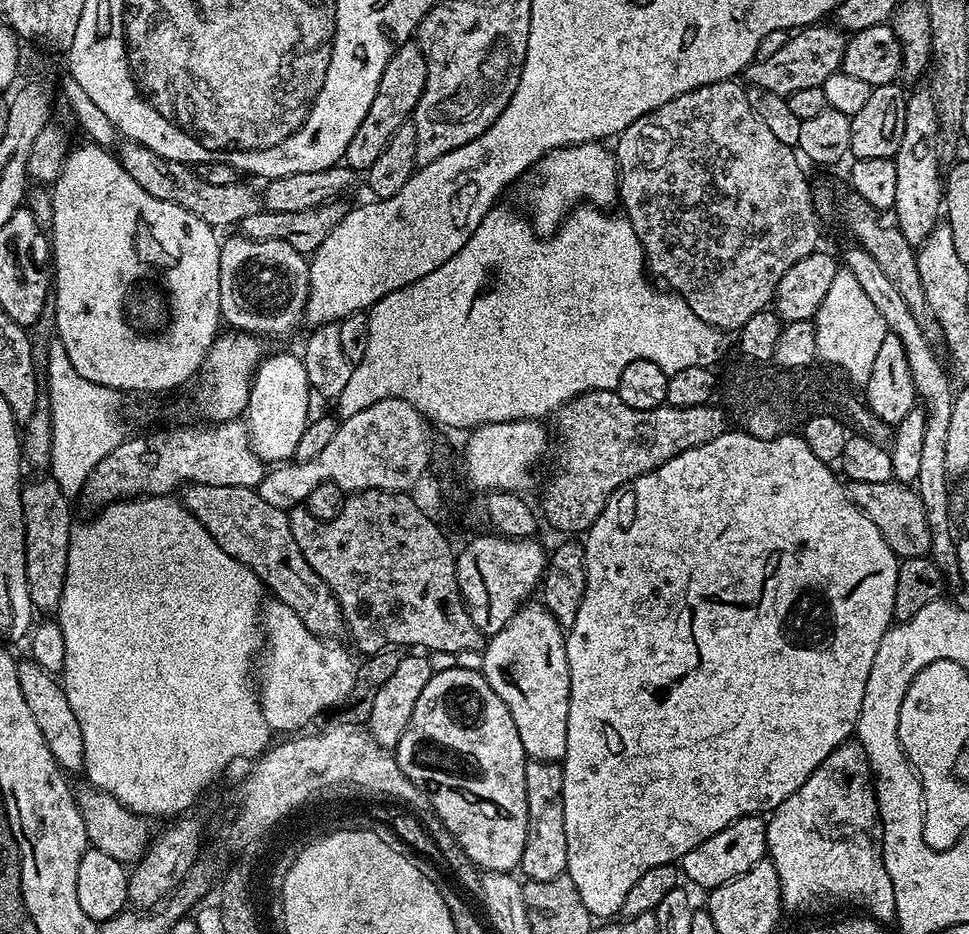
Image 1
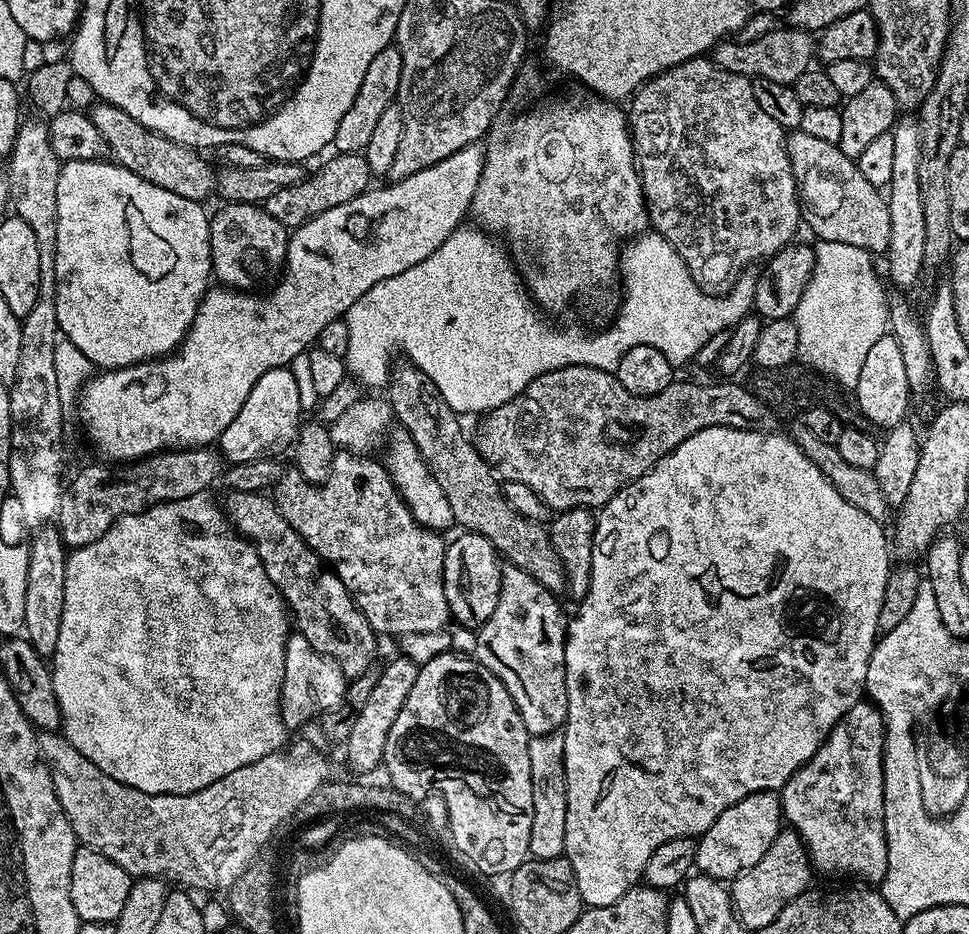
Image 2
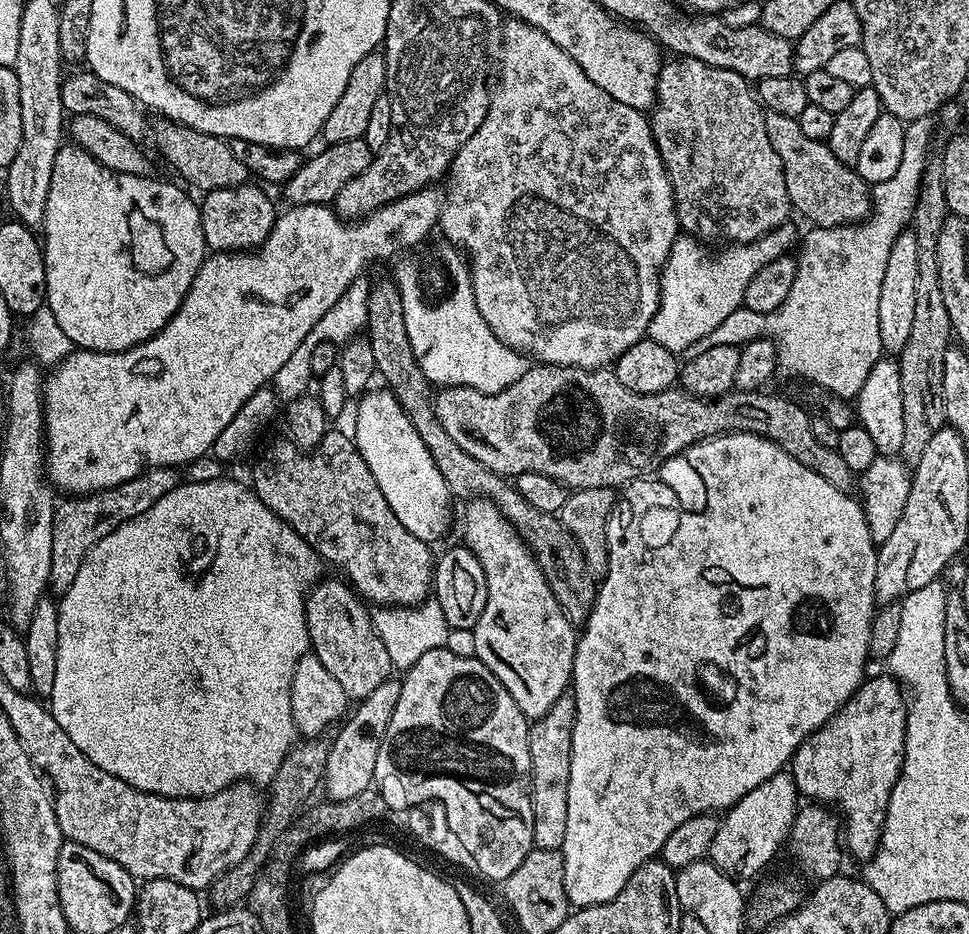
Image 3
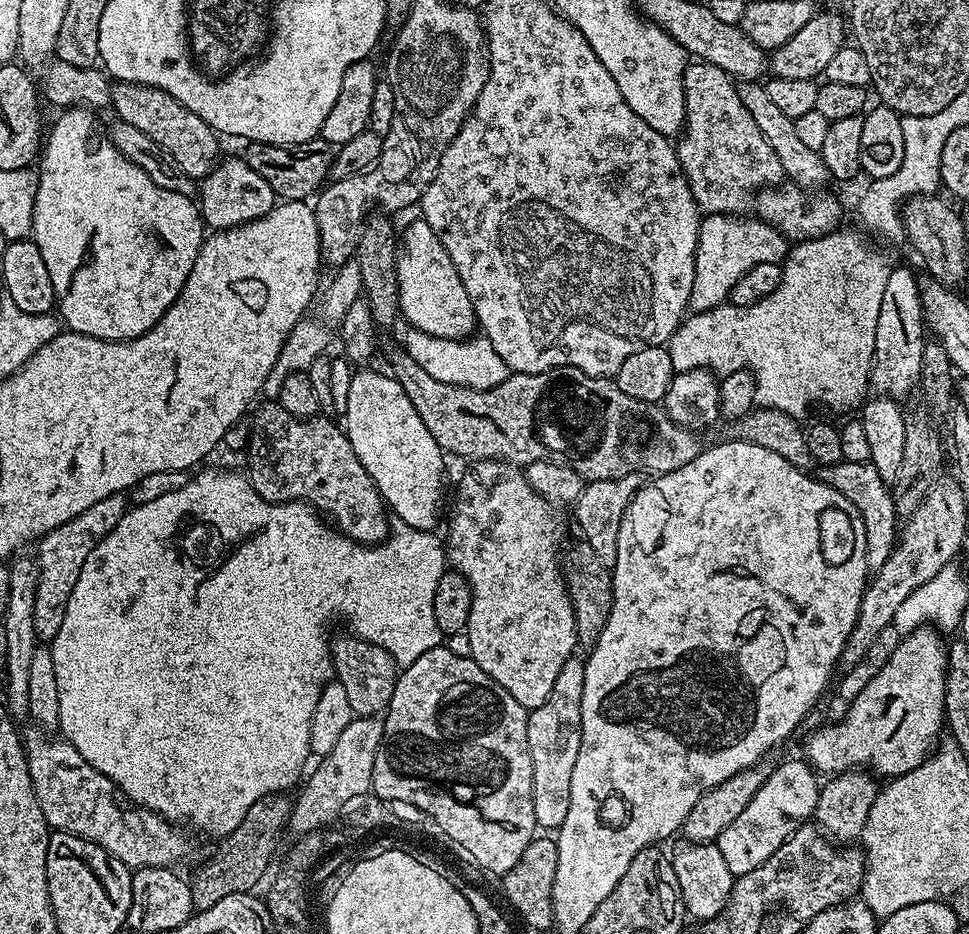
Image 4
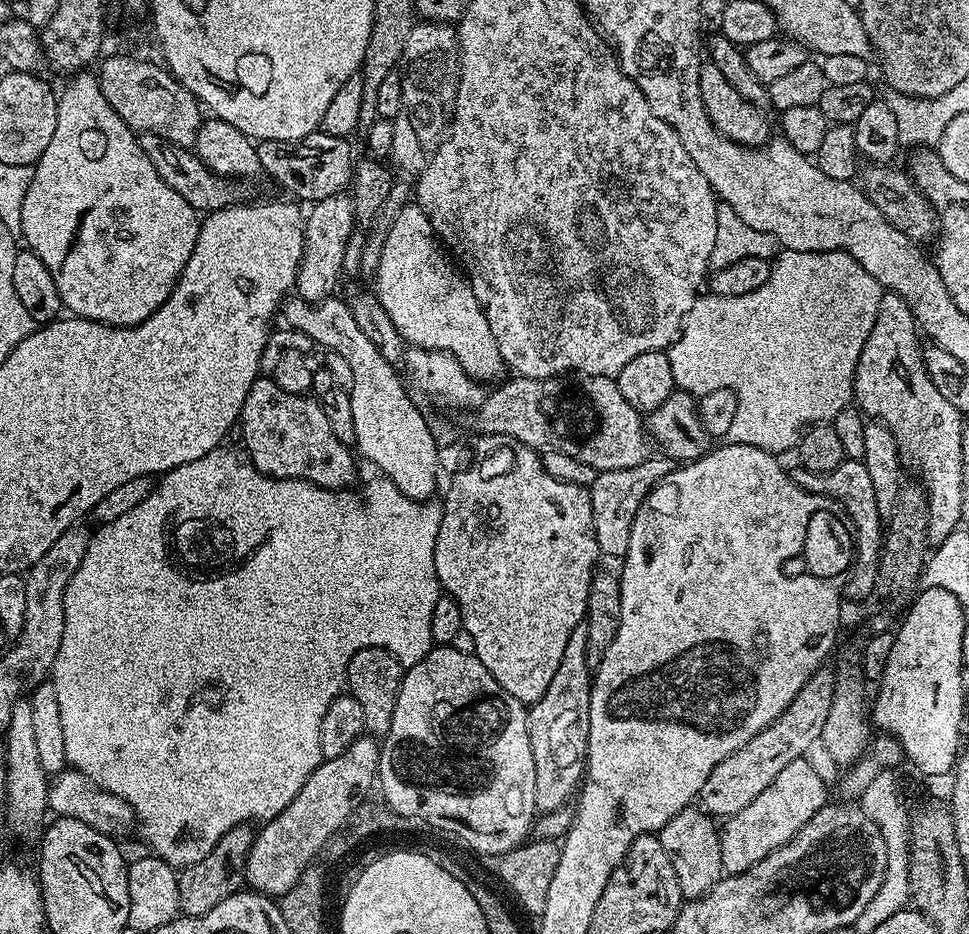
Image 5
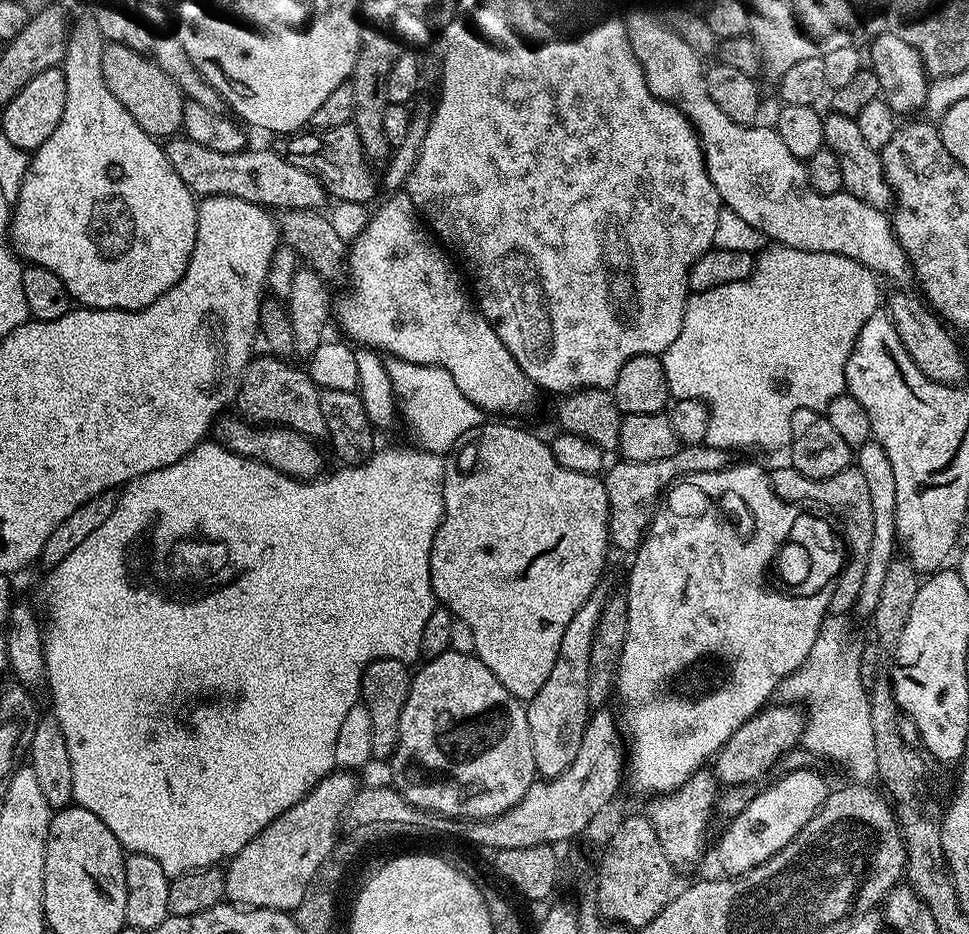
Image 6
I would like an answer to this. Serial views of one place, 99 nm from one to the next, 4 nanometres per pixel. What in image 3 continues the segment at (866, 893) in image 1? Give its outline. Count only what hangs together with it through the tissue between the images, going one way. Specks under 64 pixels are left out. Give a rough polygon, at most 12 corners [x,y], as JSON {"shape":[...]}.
{"shape":[[891,675],[865,679],[790,761],[801,797],[880,846],[908,725]]}

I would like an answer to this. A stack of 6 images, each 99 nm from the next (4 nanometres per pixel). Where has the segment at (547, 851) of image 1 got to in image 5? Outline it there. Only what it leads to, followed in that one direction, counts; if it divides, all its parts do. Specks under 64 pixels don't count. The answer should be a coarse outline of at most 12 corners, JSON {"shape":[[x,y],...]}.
{"shape":[[586,626],[570,634],[528,708],[537,813],[582,783],[593,673]]}

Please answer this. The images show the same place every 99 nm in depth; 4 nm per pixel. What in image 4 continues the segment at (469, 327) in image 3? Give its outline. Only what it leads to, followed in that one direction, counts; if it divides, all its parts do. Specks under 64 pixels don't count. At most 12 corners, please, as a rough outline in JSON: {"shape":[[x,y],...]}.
{"shape":[[409,329],[404,348],[432,378],[492,389],[510,369],[483,336]]}

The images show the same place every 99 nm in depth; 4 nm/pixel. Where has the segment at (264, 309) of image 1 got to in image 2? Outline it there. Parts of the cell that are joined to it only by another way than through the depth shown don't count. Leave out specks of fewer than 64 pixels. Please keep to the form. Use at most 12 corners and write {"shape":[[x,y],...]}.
{"shape":[[264,206],[211,217],[212,270],[252,290],[288,255],[289,229]]}

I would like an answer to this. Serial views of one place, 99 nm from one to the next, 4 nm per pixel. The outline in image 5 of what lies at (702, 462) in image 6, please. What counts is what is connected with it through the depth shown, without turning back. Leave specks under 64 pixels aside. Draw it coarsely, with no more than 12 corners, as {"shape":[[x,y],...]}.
{"shape":[[649,458],[597,472],[594,534],[605,557],[623,558],[630,526],[673,461]]}

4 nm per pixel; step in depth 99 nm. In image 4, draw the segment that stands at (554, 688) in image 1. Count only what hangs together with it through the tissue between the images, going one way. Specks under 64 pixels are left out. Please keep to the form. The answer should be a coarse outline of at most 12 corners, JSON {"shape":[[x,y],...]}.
{"shape":[[477,460],[446,560],[471,658],[529,710],[577,651],[564,516]]}

